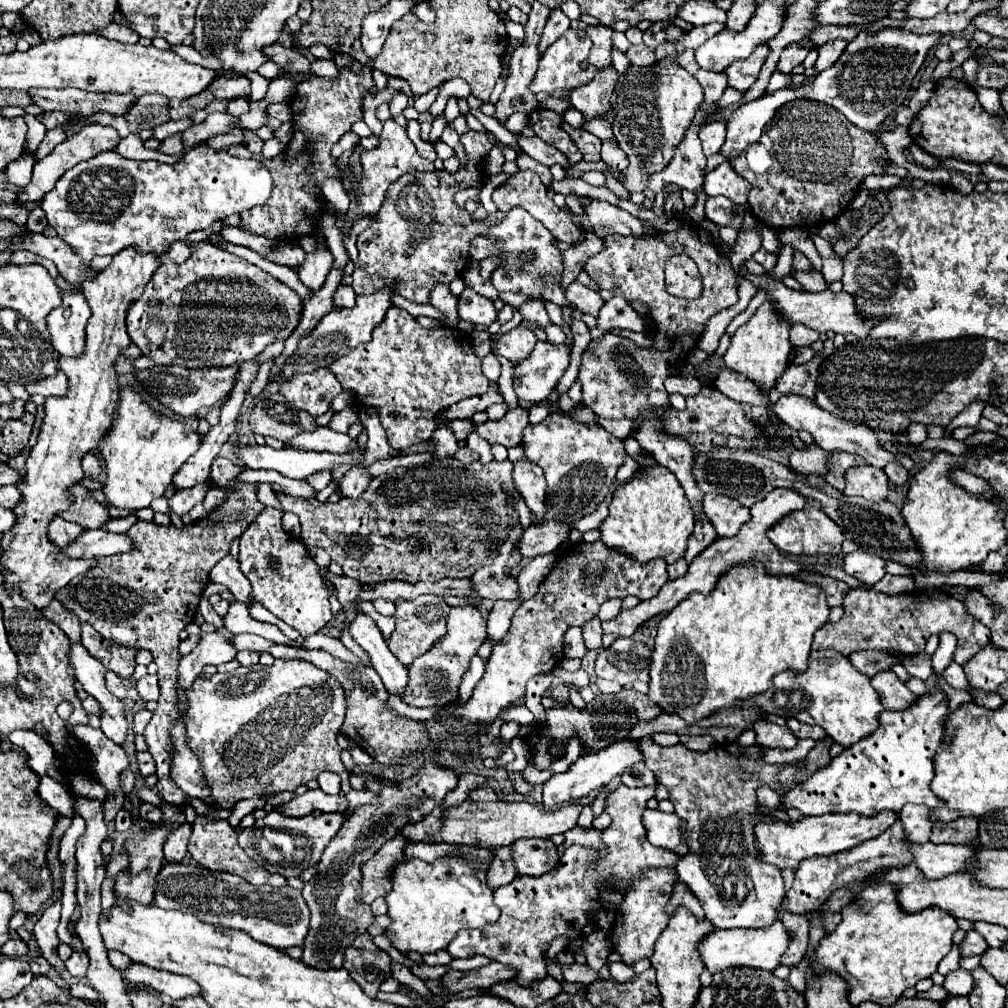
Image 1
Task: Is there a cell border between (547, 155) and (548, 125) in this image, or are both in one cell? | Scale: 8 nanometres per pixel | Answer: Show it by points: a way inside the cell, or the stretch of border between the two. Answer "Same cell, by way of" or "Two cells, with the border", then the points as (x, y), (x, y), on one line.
Two cells, with the border (536, 135), (548, 145), (560, 150), (566, 155), (567, 160), (572, 165)

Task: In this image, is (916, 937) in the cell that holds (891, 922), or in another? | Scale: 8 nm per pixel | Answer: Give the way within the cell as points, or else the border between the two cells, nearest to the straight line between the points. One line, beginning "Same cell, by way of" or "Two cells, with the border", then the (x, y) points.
Same cell, by way of (906, 930)

